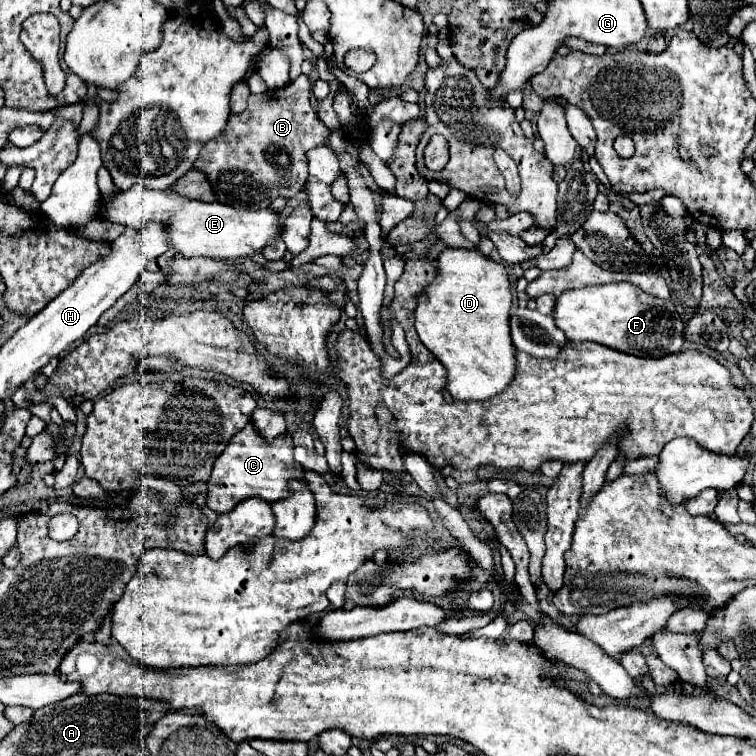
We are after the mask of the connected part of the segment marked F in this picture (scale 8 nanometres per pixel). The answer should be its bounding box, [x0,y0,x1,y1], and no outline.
[555,283,685,357]

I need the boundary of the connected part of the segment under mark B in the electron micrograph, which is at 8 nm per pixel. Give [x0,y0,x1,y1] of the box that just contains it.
[195,75,329,209]

